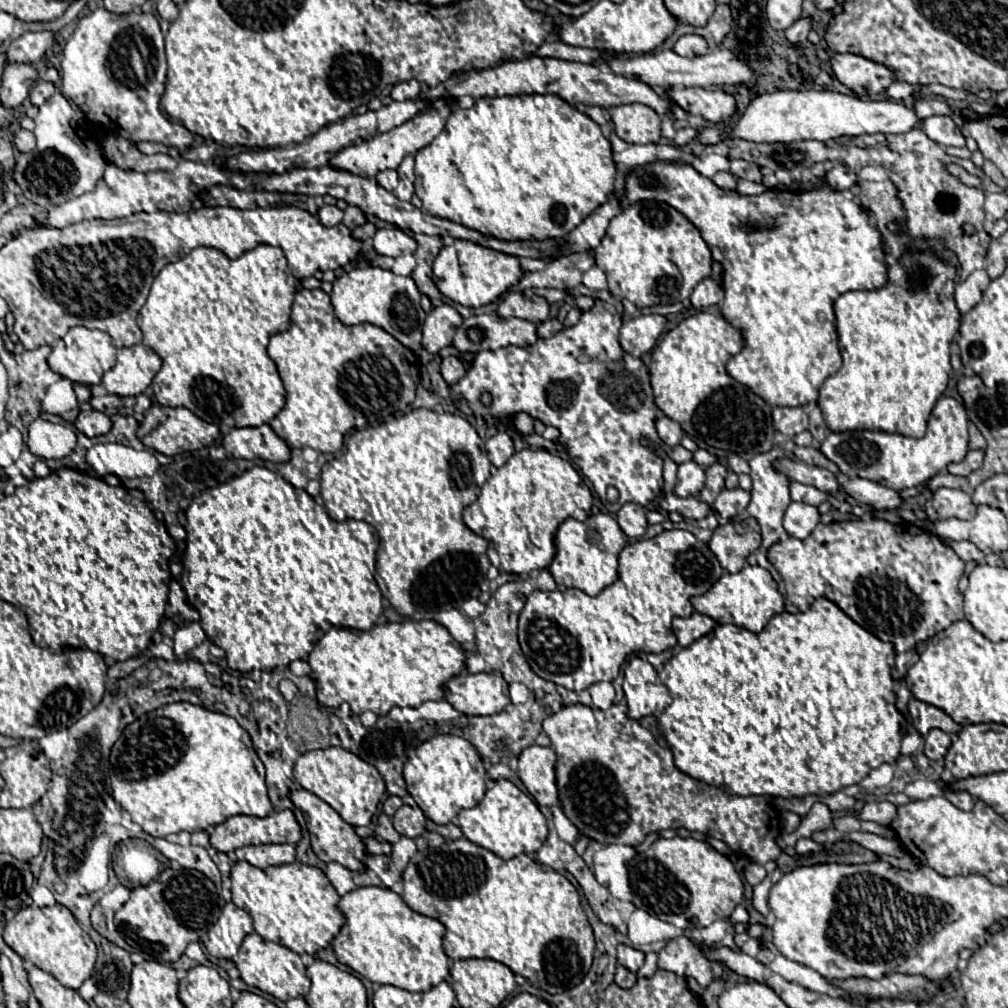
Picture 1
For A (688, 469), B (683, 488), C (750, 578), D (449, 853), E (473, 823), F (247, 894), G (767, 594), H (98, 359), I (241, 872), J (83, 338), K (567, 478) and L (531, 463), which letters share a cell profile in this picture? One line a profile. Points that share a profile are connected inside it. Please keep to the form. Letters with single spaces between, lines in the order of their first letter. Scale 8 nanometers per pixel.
A B
C G
D
E
F I
H J
K L

